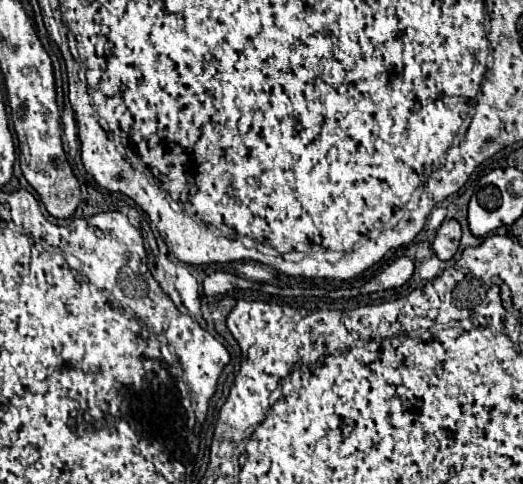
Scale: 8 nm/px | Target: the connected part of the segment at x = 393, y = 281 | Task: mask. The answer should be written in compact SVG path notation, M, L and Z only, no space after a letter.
M401 257L393 261L385 271L381 271L373 281L377 283L377 291L383 291L403 285L411 275L413 275L413 261L409 257Z

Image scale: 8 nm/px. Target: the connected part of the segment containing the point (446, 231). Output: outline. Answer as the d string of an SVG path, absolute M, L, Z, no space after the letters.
M455 219L443 221L435 235L433 251L441 261L449 261L455 255L459 241L461 241L461 225Z

